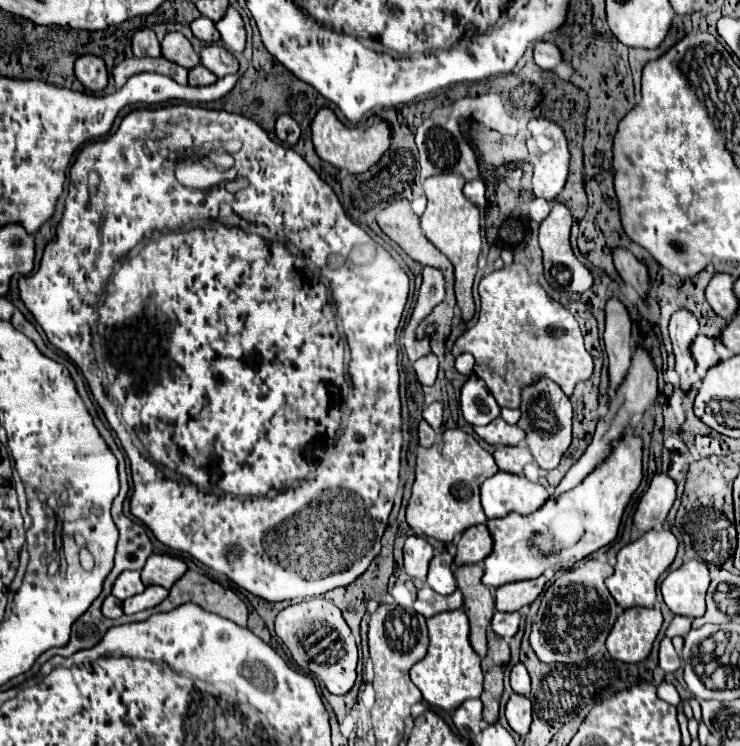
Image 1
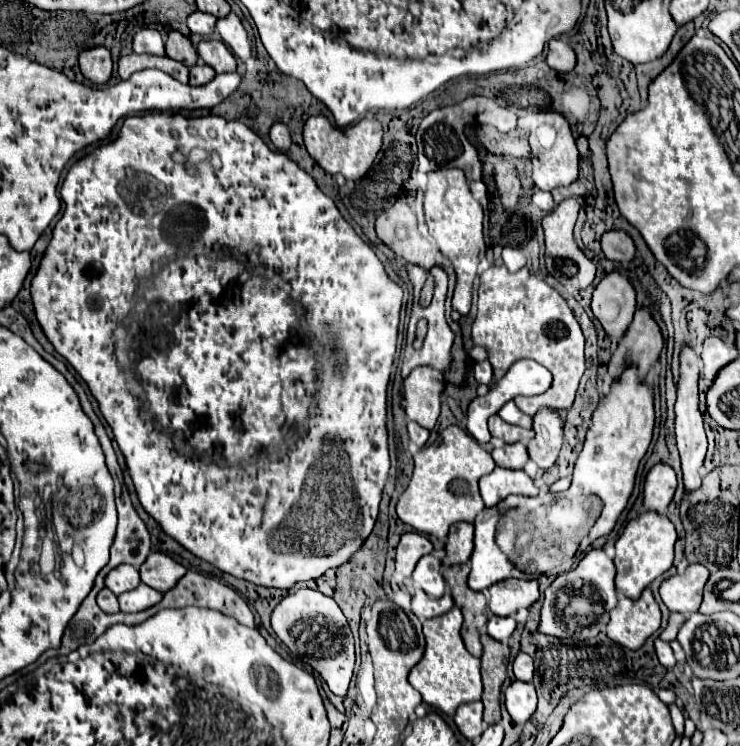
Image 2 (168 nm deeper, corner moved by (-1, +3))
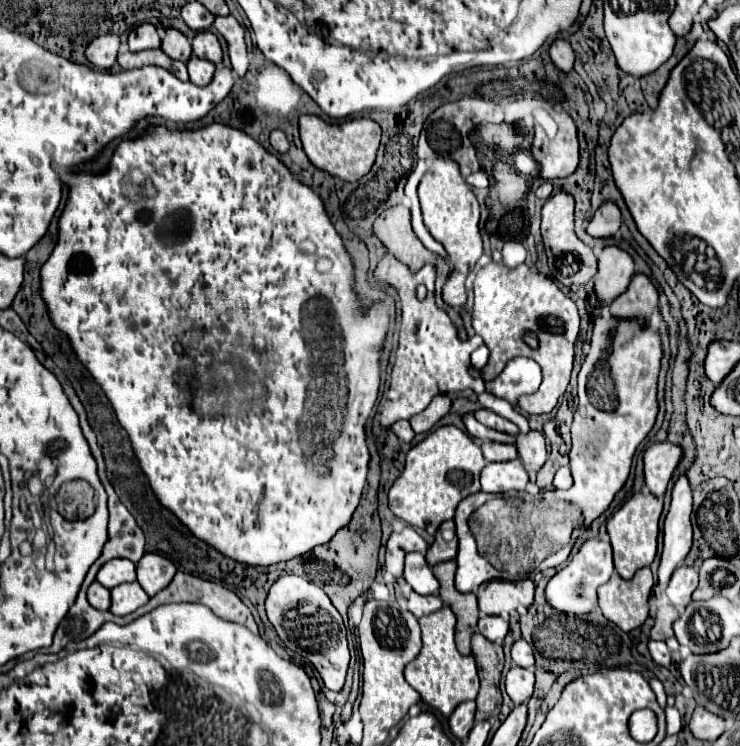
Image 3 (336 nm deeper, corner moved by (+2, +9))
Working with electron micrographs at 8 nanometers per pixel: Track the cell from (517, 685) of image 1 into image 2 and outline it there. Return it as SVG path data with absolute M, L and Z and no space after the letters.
M519 651L519 655L513 661L513 673L519 681L531 681L533 679L533 657Z

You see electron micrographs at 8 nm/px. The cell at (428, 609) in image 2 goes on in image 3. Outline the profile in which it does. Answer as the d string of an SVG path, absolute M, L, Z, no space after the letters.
M410 593L408 597L408 609L416 615L416 617L422 617L422 615L430 615L434 613L436 609L442 607L442 599L438 595L418 595L418 593Z

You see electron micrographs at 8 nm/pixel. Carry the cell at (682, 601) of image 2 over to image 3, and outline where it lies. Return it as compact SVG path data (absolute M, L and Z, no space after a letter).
M682 563L674 571L674 575L672 575L672 579L670 579L668 587L666 587L666 597L670 599L670 603L678 611L682 611L692 601L690 597L692 597L696 587L698 587L698 571L696 571L696 567L688 567L688 565Z

